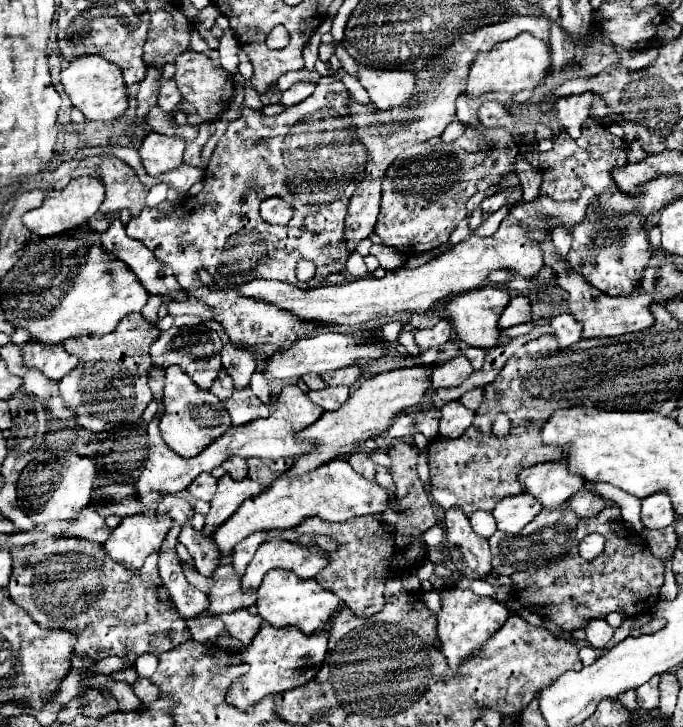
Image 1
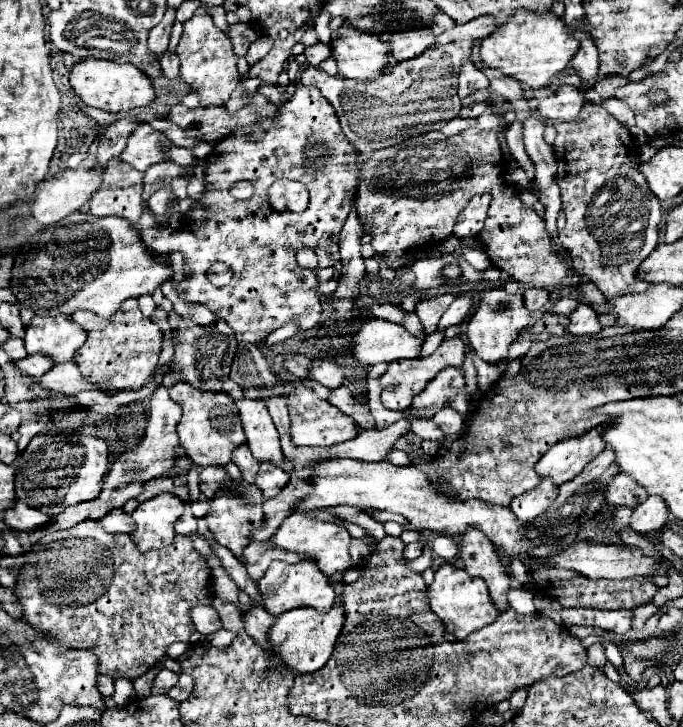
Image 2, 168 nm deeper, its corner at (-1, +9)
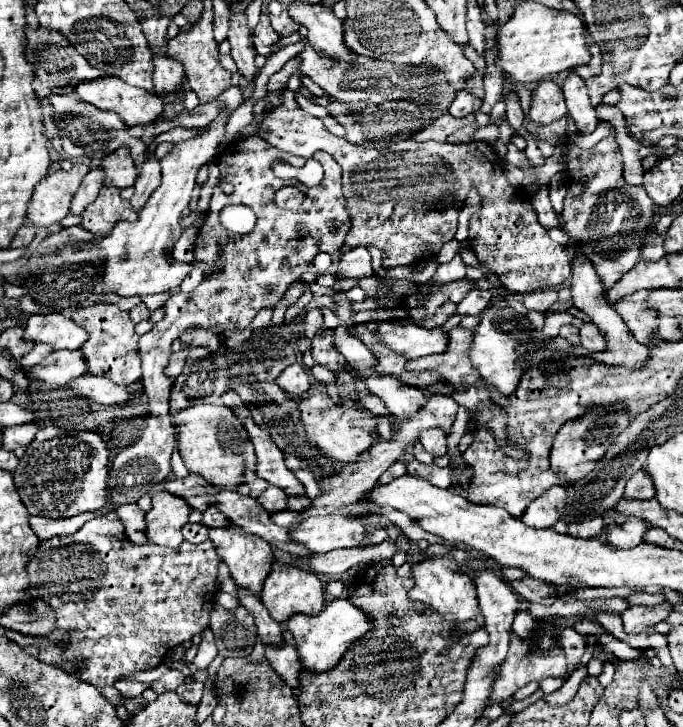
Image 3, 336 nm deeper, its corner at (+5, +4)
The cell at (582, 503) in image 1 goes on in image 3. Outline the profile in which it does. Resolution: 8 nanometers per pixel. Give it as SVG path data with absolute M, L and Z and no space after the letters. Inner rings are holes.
M643 470L635 472L627 480L625 498L639 498L639 500L655 498L655 484L651 484L651 476L647 476L647 472L643 472Z

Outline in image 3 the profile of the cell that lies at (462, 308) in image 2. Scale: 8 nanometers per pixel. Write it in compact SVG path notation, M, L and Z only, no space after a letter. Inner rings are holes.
M471 290L463 302L459 304L457 308L457 314L463 314L463 316L469 316L469 314L475 314L479 316L483 312L483 308L487 308L487 304L491 302L493 298L493 292L491 290Z

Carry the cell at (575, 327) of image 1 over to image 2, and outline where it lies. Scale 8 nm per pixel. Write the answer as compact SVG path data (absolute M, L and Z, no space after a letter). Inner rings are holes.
M579 305L569 315L569 333L571 335L595 335L601 331L597 313L589 305Z

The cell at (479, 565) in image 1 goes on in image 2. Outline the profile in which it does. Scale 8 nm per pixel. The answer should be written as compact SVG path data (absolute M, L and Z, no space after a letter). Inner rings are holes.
M467 527L459 537L459 557L465 563L465 571L473 577L481 577L487 581L491 599L499 607L499 611L507 609L507 591L509 591L509 573L503 567L497 547L485 537L479 529Z

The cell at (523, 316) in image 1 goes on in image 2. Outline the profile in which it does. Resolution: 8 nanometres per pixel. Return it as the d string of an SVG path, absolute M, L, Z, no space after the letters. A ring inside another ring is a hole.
M533 287L533 289L525 289L523 303L525 303L525 307L529 311L537 311L537 309L541 309L547 303L547 297L549 297L549 291L547 289Z

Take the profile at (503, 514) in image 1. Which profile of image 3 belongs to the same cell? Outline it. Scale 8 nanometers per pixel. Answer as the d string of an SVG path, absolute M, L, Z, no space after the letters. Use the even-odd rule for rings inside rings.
M553 486L543 496L539 496L529 504L521 520L531 528L553 528L563 516L565 504L567 492L561 486Z

